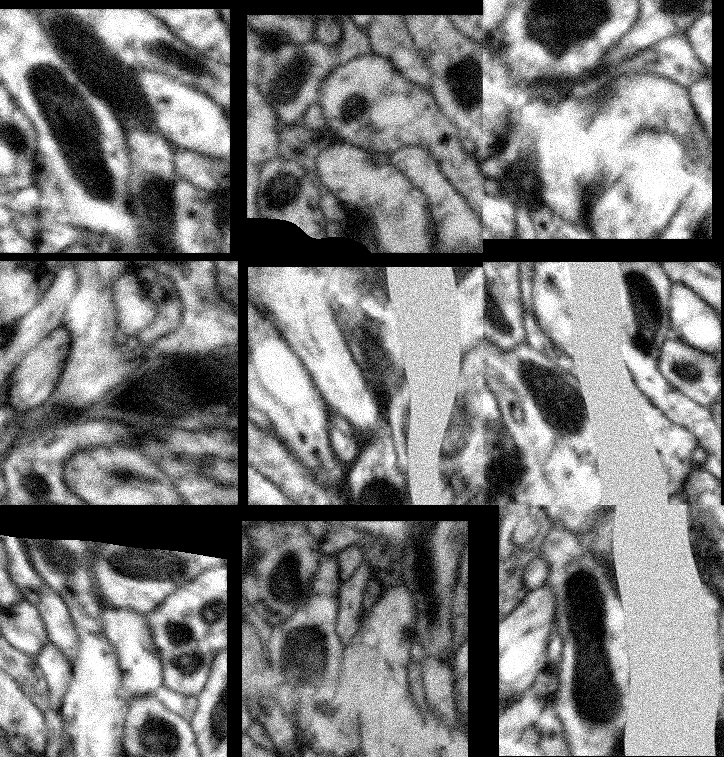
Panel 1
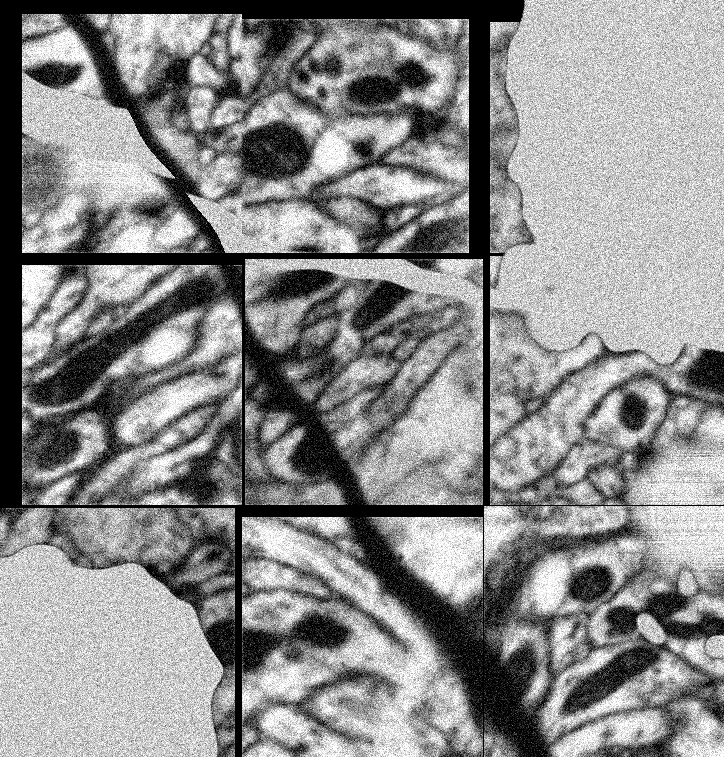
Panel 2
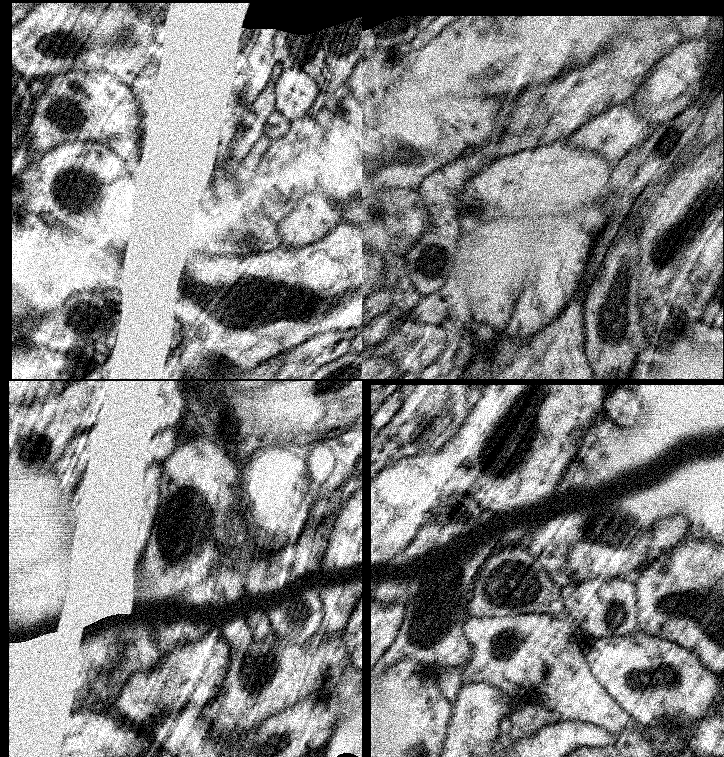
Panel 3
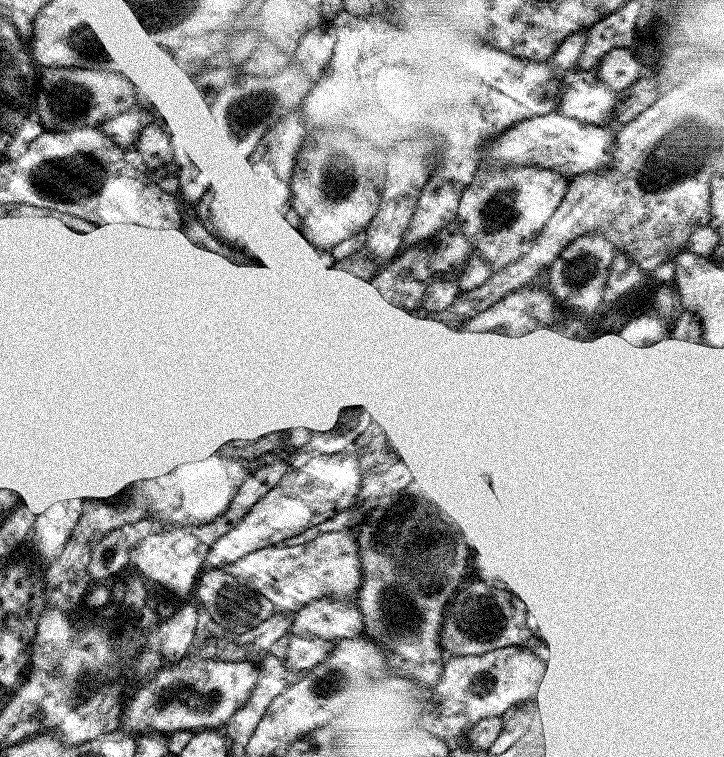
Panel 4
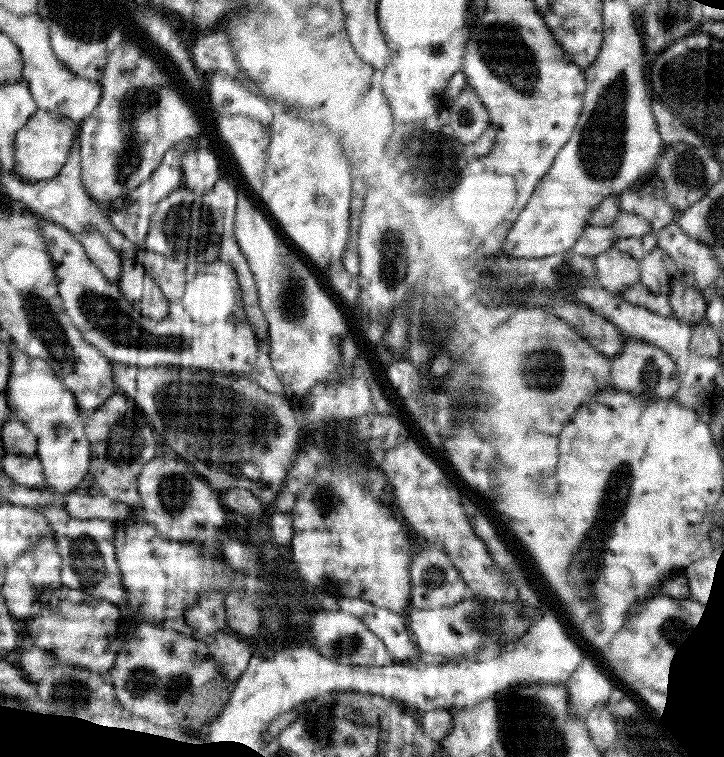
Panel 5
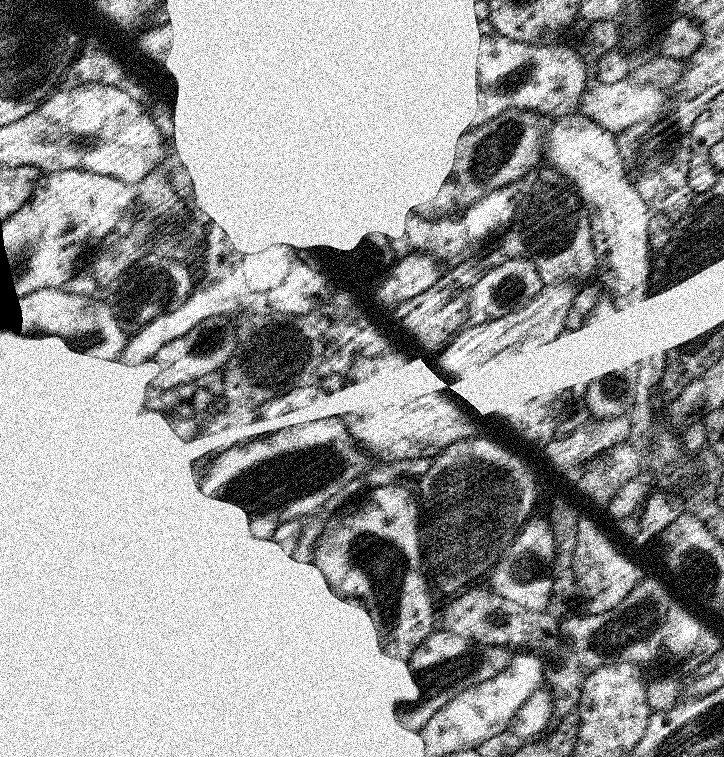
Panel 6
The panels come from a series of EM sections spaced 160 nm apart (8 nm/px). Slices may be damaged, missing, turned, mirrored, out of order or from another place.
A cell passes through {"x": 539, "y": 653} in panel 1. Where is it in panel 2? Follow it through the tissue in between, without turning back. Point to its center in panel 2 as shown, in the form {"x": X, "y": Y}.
{"x": 366, "y": 372}

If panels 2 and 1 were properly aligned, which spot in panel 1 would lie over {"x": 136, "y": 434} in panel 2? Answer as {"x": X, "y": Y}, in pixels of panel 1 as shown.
{"x": 384, "y": 431}

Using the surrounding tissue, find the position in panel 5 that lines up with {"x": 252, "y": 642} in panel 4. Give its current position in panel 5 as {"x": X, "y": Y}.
{"x": 145, "y": 238}

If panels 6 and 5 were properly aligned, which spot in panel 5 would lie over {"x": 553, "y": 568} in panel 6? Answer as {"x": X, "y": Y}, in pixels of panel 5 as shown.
{"x": 162, "y": 500}

